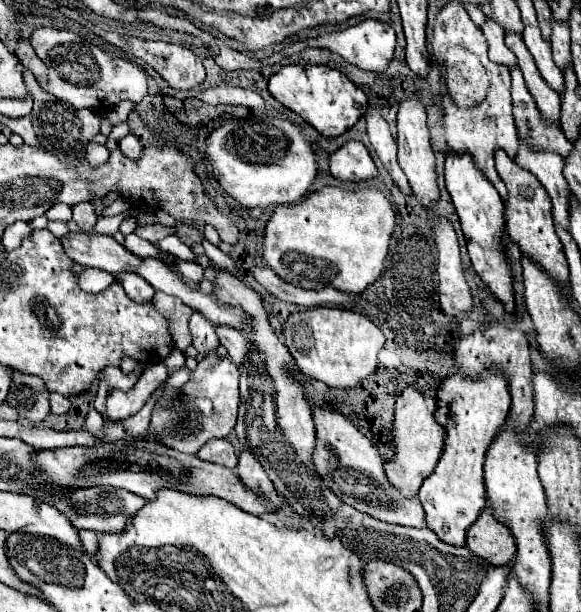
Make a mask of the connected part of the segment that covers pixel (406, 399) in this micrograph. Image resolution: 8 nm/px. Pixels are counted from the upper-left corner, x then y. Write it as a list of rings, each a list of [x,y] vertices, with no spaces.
[[[406,387],[396,401],[394,407],[394,421],[392,421],[392,457],[384,463],[384,473],[388,481],[404,493],[404,497],[416,497],[422,481],[434,471],[438,457],[444,445],[444,427],[434,421],[434,411],[426,407],[424,397]]]

